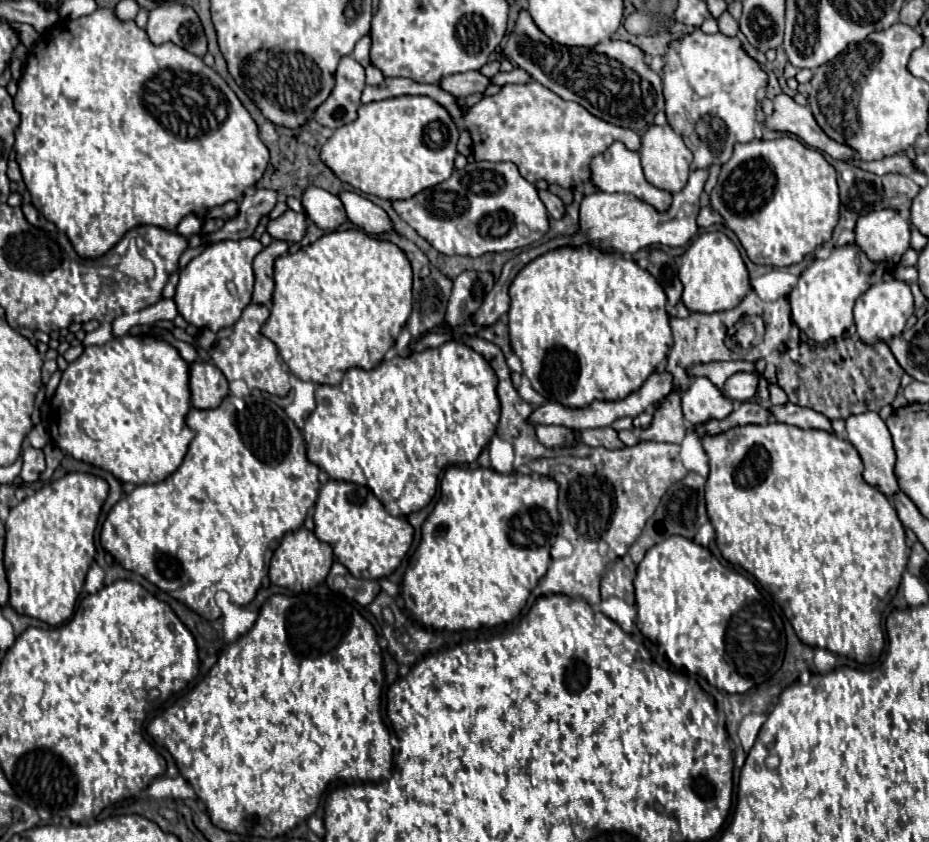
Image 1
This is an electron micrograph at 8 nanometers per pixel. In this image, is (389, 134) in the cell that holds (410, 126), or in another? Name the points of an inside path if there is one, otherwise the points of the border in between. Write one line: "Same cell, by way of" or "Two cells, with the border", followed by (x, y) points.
Same cell, by way of (400, 131)

